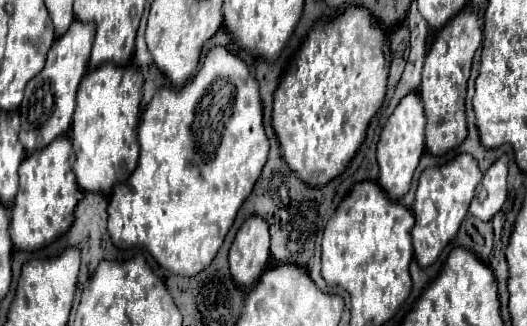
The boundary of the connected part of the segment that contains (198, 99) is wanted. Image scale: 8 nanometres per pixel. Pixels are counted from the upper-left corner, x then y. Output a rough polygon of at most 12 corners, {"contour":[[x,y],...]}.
{"contour":[[244,60],[154,96],[108,232],[172,274],[218,254],[268,158]]}

